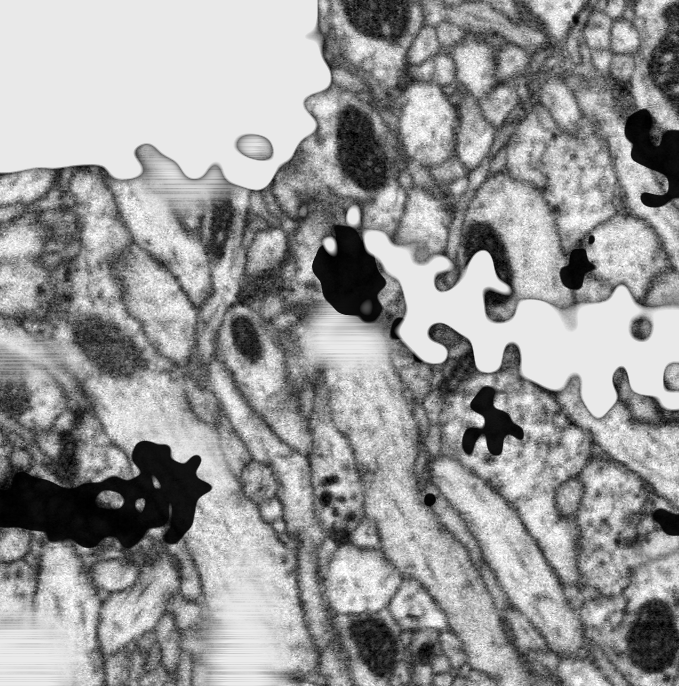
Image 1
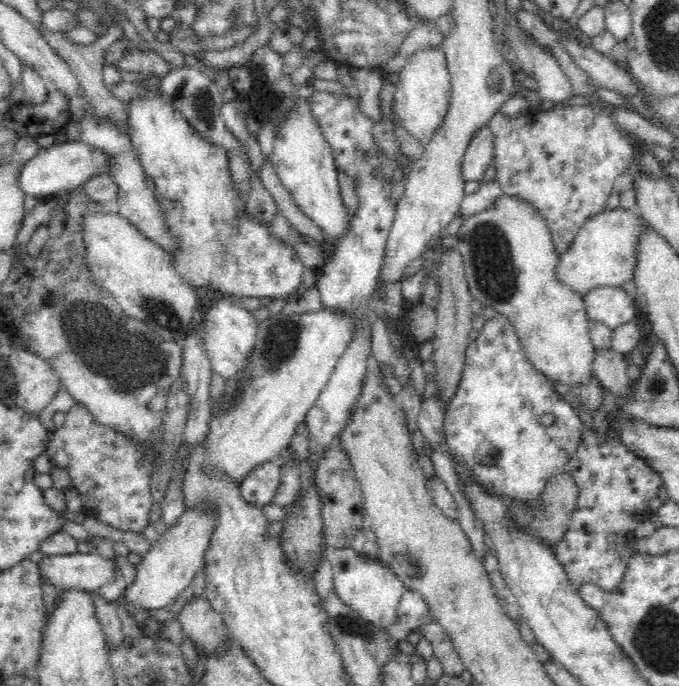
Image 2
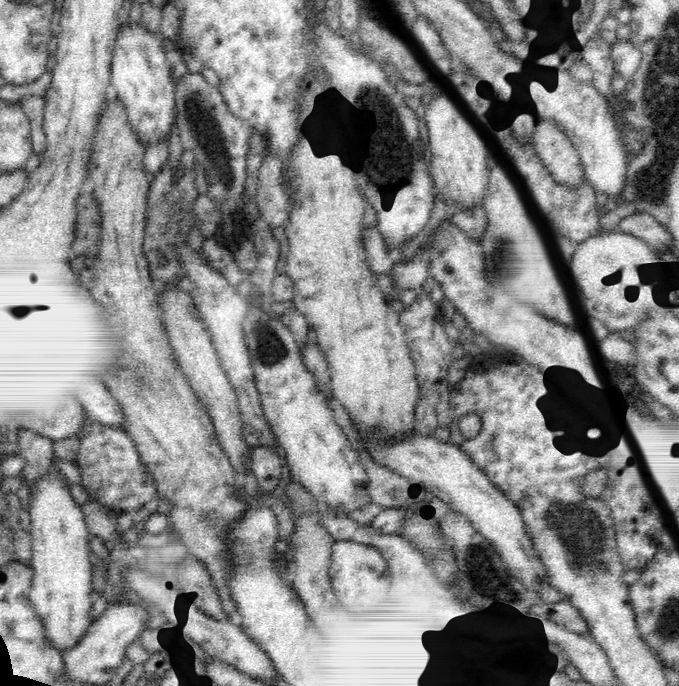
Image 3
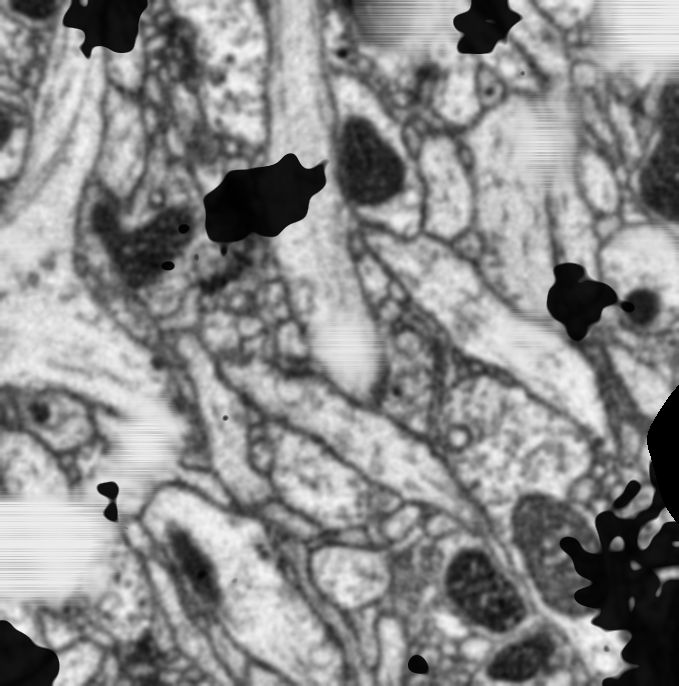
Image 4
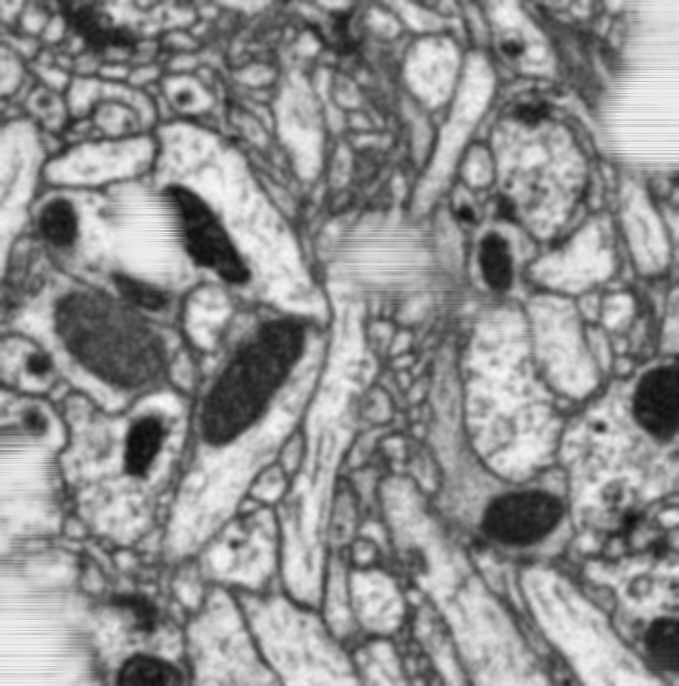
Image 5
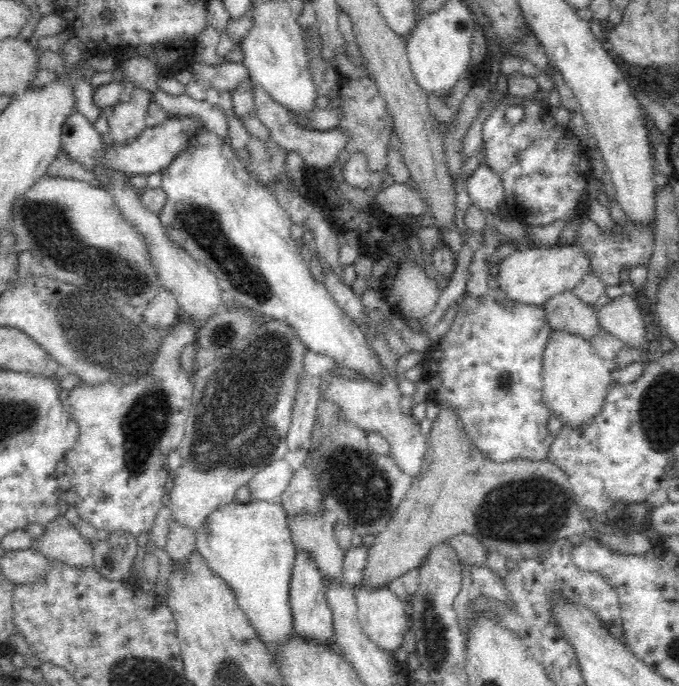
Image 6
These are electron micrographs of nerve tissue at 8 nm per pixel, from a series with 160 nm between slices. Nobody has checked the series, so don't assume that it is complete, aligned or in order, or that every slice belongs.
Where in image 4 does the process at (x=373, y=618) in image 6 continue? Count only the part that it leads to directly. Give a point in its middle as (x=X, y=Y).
(x=349, y=576)

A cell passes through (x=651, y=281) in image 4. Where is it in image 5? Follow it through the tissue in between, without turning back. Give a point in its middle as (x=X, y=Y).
(x=588, y=258)

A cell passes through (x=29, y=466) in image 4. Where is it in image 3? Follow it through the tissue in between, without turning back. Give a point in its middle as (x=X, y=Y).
(x=62, y=572)

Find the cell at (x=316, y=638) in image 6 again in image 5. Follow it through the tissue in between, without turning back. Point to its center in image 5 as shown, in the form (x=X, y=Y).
(x=331, y=423)

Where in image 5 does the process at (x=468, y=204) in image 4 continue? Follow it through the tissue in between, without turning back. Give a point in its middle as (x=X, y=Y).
(x=433, y=62)

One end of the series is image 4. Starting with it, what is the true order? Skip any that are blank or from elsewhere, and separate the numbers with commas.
4, 3, 1, 2, 5, 6

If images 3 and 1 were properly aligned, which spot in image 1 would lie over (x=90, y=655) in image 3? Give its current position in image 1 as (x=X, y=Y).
(x=87, y=656)

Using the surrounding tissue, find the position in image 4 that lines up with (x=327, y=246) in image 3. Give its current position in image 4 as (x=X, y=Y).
(x=315, y=253)

